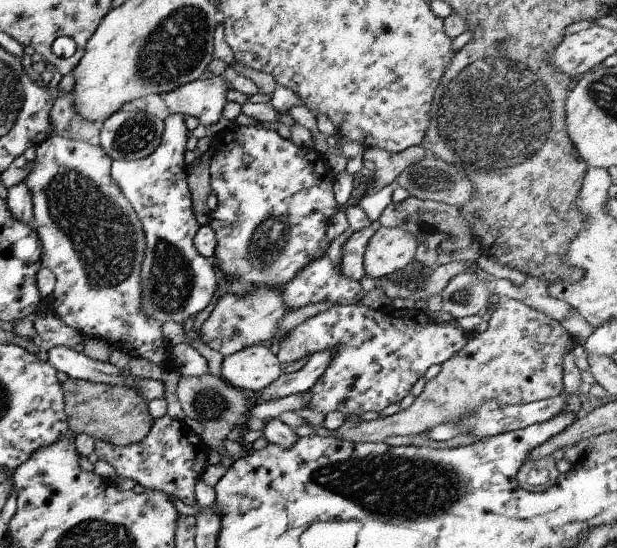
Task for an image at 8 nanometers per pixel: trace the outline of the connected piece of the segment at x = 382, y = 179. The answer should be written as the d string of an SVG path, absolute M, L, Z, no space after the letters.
M420 145L405 148L397 153L387 153L377 148L364 148L362 159L373 163L373 175L367 186L363 184L365 188L361 196L375 193L383 187L387 187L398 173L425 155L427 155L426 150Z

